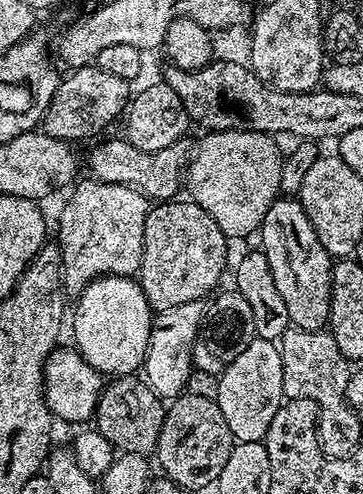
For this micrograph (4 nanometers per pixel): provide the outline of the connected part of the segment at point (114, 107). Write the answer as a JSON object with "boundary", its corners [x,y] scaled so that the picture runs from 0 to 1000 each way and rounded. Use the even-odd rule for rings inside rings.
{"boundary":[[[242,130],[229,140],[185,146],[163,162],[154,192],[116,237],[113,267],[196,289],[267,279],[281,273],[267,269],[287,267],[322,237],[328,243],[344,231],[361,202],[361,166],[298,152],[298,144],[273,140],[267,130]]]}

